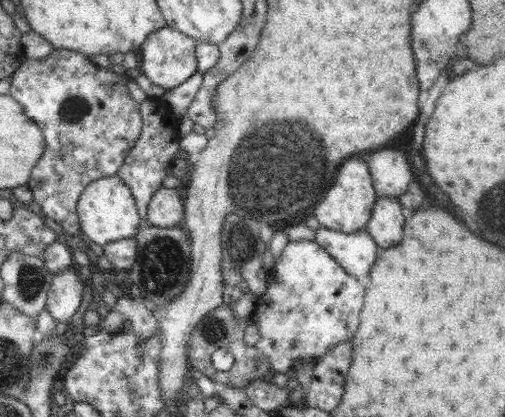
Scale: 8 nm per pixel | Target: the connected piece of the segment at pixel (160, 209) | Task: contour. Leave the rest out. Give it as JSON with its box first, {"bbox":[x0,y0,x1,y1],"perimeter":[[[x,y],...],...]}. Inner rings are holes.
{"bbox":[148,187,185,228],"perimeter":[[[160,187],[148,205],[148,219],[152,226],[174,228],[182,226],[185,202],[183,188]]]}

